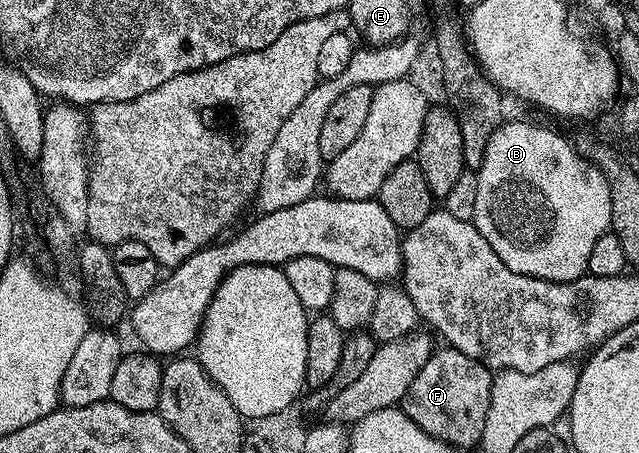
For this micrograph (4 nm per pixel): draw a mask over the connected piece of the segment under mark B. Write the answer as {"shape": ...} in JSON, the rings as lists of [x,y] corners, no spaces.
{"shape":[[[504,120],[503,124],[497,127],[497,131],[493,131],[493,139],[489,139],[489,147],[485,147],[485,159],[477,172],[479,174],[477,207],[473,223],[477,227],[477,231],[481,231],[485,243],[489,243],[489,247],[493,247],[497,259],[501,259],[501,263],[505,263],[505,267],[509,267],[509,271],[517,271],[521,275],[529,275],[546,281],[575,281],[587,273],[587,264],[589,255],[593,255],[593,246],[597,244],[597,239],[601,239],[601,235],[608,232],[611,227],[611,196],[609,195],[609,183],[603,172],[597,166],[590,165],[577,152],[574,144],[568,138],[566,141],[557,130],[546,129],[543,125],[534,125],[531,121]]]}

